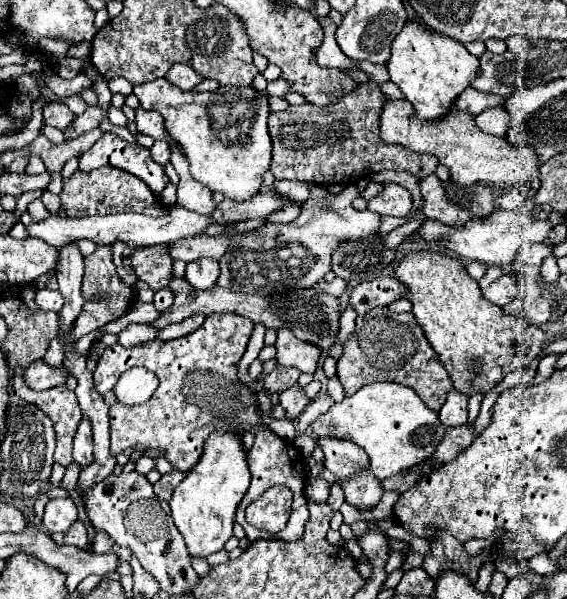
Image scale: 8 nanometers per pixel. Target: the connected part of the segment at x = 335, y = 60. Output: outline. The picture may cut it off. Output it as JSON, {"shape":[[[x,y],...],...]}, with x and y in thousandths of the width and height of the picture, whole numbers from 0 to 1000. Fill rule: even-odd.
{"shape":[[[563,28],[563,38],[573,52],[573,65],[556,92],[556,102],[563,102],[563,112],[591,112],[591,115],[626,115],[623,102],[598,85],[598,75],[591,72],[591,42],[580,28]]]}

